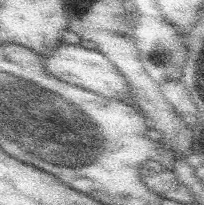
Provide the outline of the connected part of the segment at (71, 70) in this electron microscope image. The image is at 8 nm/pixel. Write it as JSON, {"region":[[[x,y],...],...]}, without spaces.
{"region":[[[62,43],[54,51],[50,51],[50,55],[42,55],[42,63],[48,69],[48,73],[58,77],[60,81],[66,81],[70,85],[78,85],[82,89],[94,91],[94,93],[110,99],[110,101],[118,99],[118,101],[134,103],[132,101],[132,89],[130,89],[128,81],[124,81],[122,73],[102,53],[98,53],[90,45],[72,45],[72,43],[66,45],[66,43]]]}

